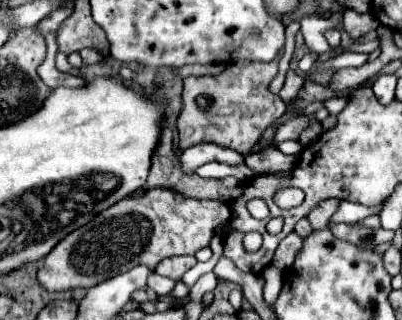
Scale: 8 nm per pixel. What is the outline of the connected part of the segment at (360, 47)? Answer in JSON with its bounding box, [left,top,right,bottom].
[347,38,380,53]

